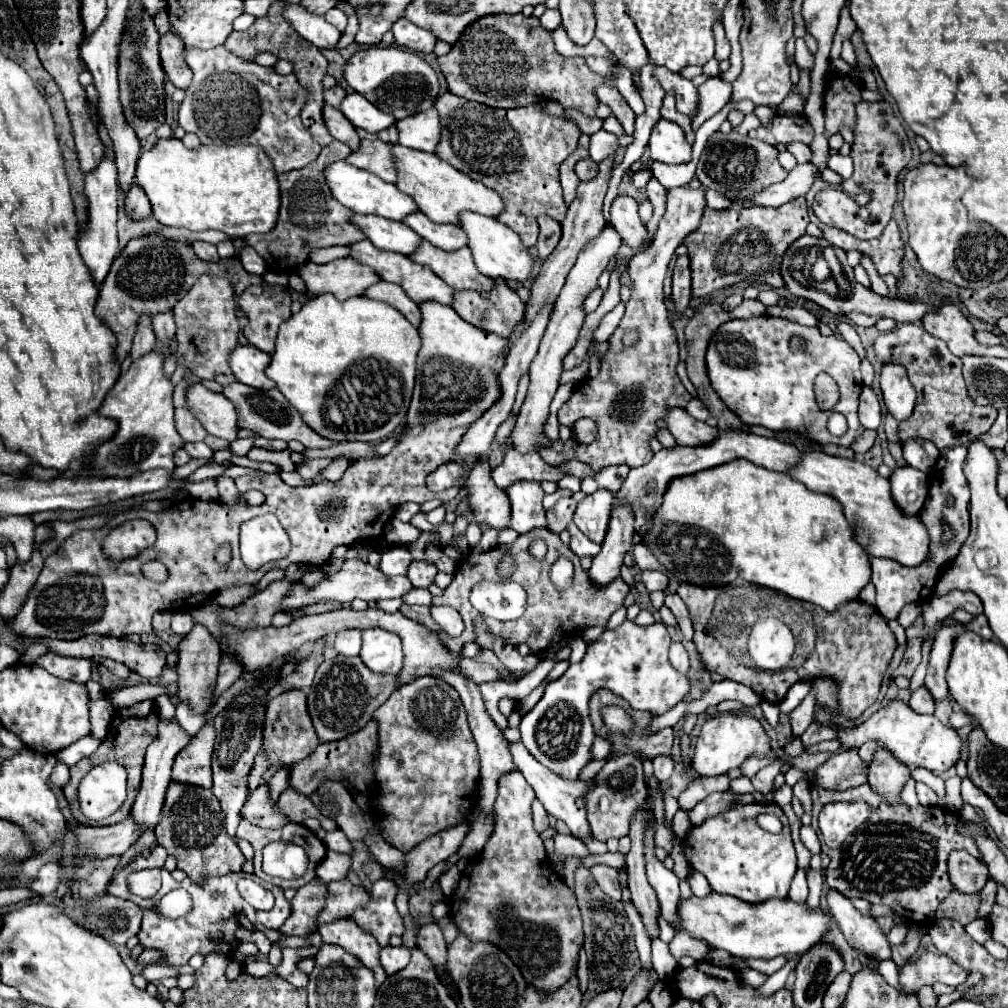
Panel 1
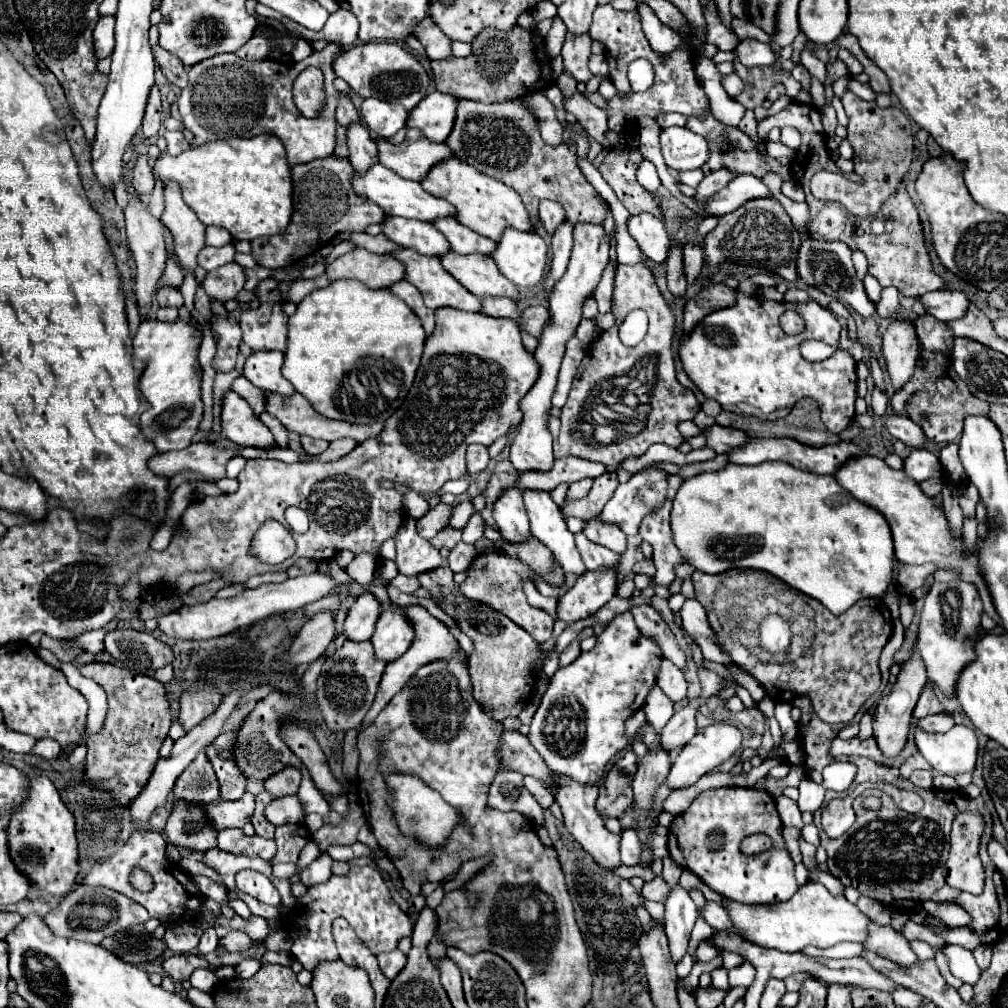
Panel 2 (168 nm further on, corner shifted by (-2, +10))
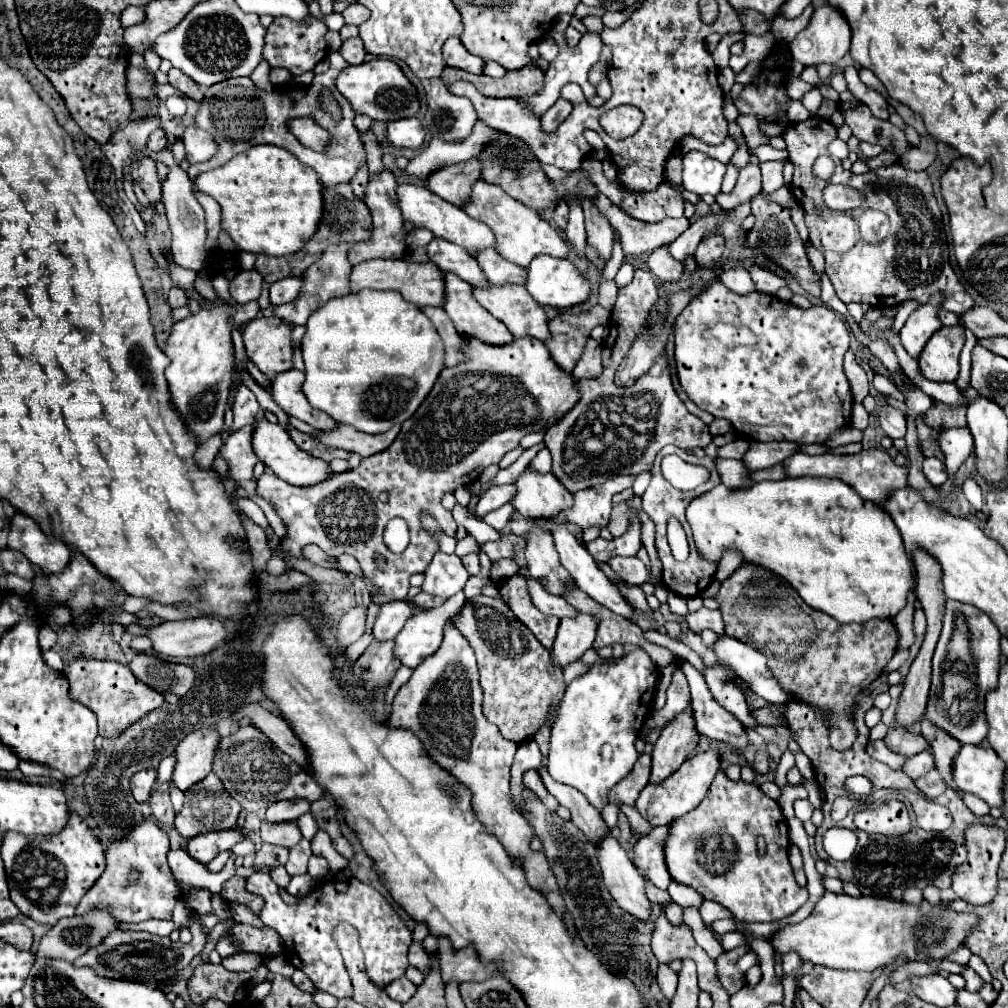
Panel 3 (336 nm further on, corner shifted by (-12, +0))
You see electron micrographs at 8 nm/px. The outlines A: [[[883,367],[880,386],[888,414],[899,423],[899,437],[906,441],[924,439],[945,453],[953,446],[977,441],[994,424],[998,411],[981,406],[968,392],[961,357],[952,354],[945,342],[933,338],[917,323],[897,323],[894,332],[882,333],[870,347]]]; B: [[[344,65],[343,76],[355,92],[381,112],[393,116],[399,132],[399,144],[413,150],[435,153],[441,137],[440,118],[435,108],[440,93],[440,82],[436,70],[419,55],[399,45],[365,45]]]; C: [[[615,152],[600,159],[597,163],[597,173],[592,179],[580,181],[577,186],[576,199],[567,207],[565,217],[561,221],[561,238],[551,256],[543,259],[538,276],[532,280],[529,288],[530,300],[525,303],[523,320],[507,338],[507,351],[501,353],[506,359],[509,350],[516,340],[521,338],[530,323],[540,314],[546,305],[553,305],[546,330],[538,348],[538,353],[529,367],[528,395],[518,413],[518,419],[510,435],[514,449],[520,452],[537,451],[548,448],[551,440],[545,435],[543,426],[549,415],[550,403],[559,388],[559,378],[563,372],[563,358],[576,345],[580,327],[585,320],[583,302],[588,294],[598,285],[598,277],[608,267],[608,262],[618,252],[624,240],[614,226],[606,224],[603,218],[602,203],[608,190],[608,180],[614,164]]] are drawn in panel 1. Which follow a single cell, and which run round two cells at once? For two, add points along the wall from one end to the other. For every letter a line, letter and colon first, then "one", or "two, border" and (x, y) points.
A: two, border (883, 365), (901, 365), (916, 394), (916, 403), (911, 415), (906, 420), (898, 422)
B: two, border (432, 108), (420, 113), (413, 113), (397, 121)
C: two, border (607, 224), (579, 250), (553, 305)

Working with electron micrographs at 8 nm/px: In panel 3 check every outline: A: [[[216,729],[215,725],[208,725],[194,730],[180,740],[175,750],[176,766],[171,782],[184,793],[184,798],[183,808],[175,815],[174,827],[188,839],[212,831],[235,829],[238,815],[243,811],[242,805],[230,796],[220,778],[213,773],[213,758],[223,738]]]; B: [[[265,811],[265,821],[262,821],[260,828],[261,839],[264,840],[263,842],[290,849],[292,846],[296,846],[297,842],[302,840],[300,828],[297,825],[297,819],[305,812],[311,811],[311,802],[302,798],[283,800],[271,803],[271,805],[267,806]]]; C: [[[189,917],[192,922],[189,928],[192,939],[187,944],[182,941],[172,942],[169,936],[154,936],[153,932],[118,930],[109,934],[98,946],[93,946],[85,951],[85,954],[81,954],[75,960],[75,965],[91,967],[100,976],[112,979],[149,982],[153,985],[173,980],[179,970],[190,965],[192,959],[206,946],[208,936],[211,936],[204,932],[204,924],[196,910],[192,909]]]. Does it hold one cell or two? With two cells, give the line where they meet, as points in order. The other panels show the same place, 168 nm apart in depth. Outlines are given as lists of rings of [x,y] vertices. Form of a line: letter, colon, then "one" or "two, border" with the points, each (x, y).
A: two, border (212, 771), (197, 781), (182, 792)
B: two, border (264, 821), (273, 823), (285, 820), (296, 821)
C: one

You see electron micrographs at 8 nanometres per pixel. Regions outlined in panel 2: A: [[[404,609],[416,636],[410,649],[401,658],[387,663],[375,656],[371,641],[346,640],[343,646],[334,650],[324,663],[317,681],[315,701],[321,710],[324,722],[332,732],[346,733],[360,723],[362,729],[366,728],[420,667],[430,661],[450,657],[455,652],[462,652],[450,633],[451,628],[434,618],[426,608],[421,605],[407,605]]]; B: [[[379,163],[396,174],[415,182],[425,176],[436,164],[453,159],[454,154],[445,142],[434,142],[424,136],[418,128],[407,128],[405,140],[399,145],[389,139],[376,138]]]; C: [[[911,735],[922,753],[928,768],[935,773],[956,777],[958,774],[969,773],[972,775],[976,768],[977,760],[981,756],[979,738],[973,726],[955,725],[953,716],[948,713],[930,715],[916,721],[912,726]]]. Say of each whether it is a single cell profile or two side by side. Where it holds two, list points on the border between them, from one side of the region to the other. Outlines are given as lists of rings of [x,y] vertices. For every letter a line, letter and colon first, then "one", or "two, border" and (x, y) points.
A: two, border (387, 663), (382, 672), (374, 699), (362, 718), (361, 723)
B: one
C: two, border (914, 723), (921, 729), (933, 734), (944, 732), (955, 725)

